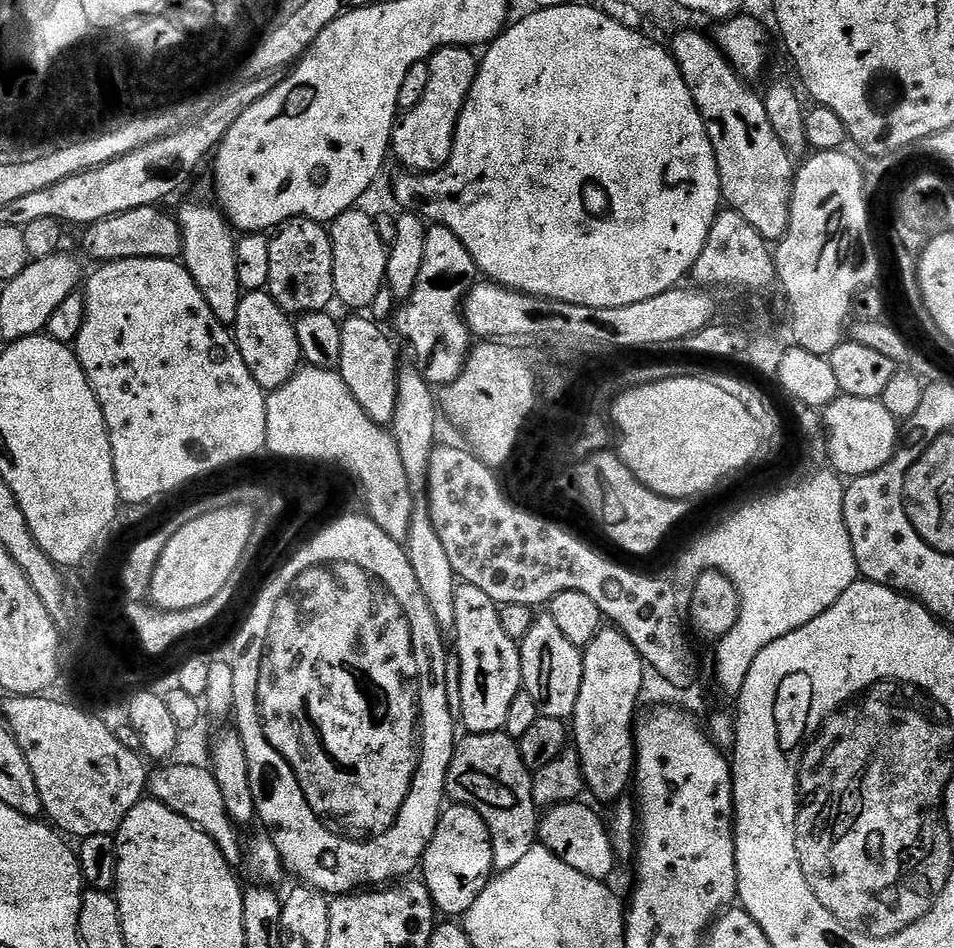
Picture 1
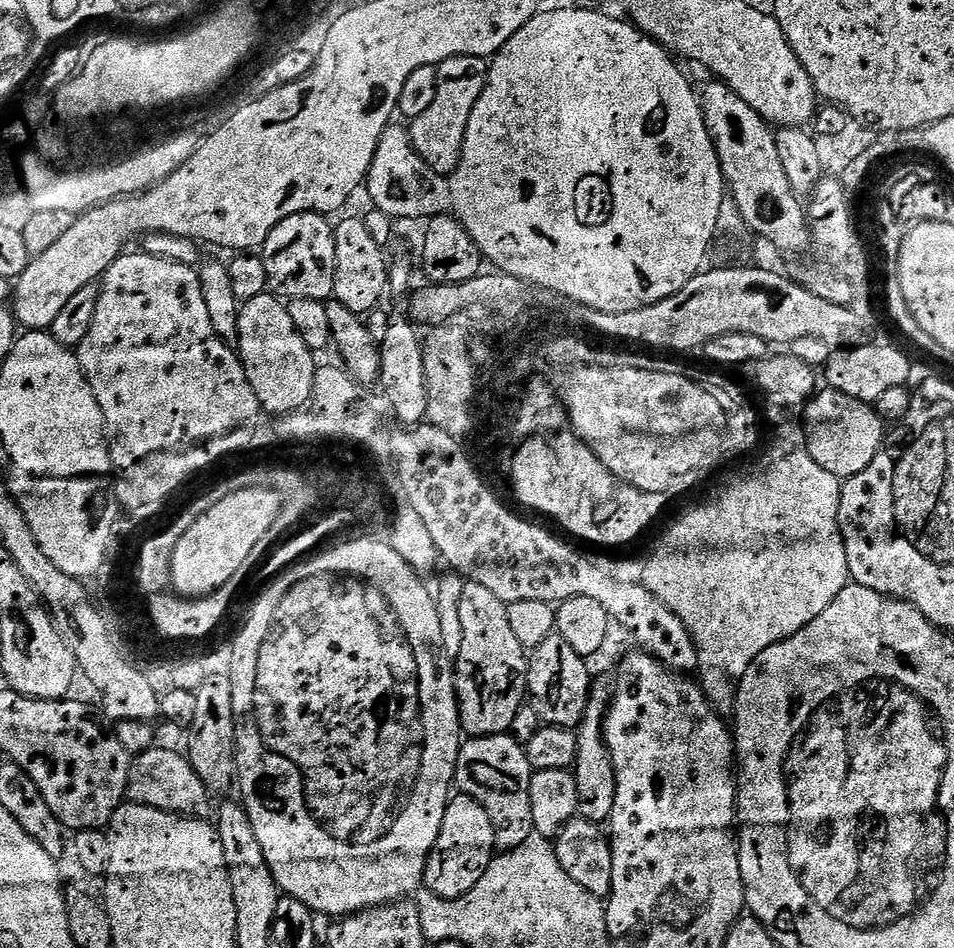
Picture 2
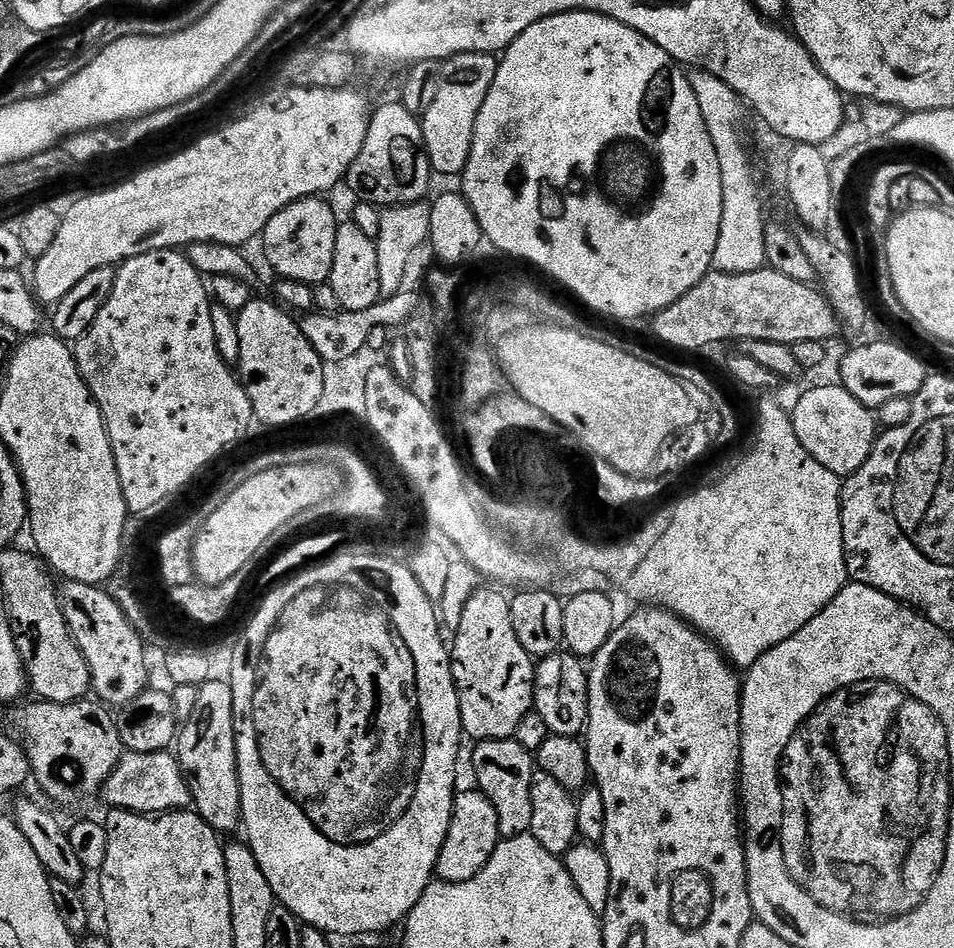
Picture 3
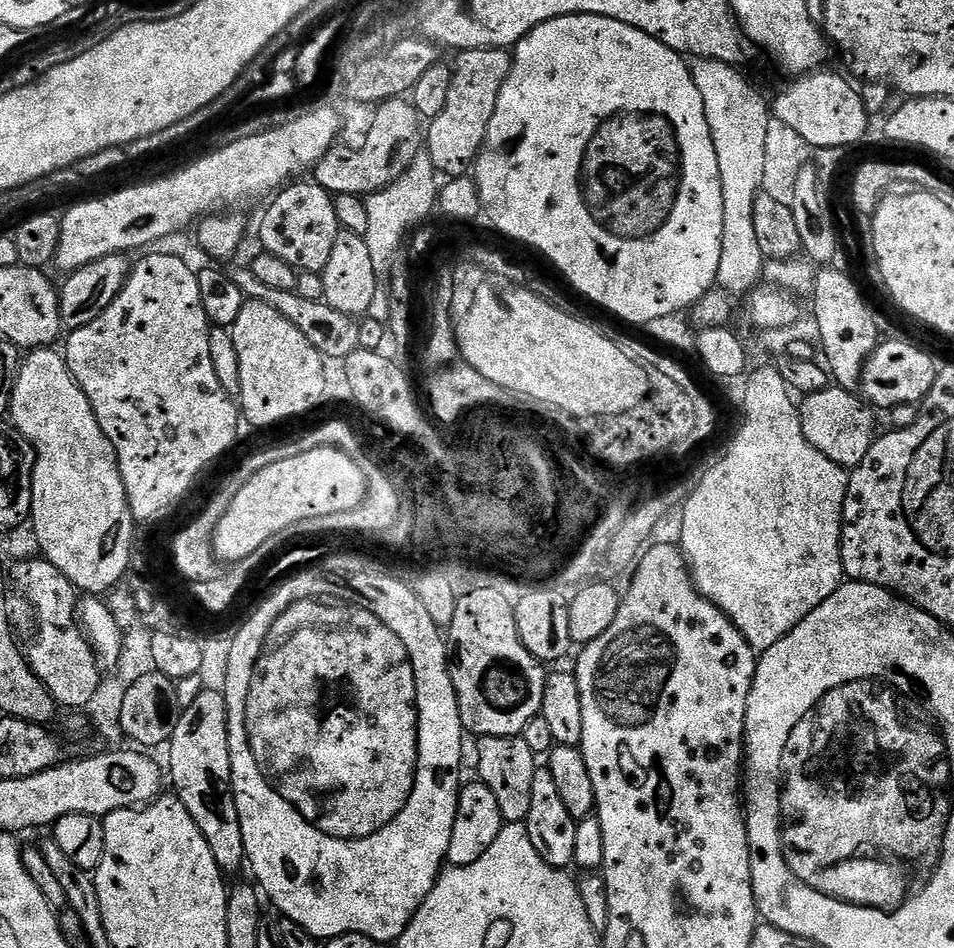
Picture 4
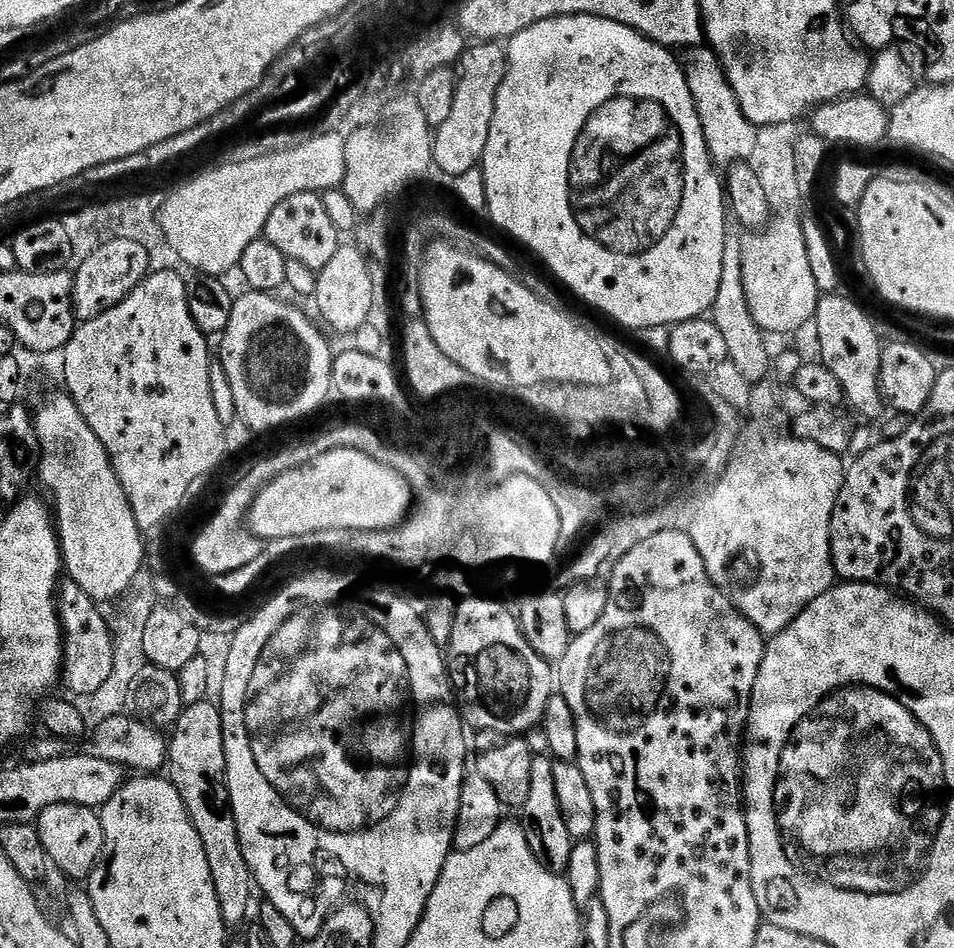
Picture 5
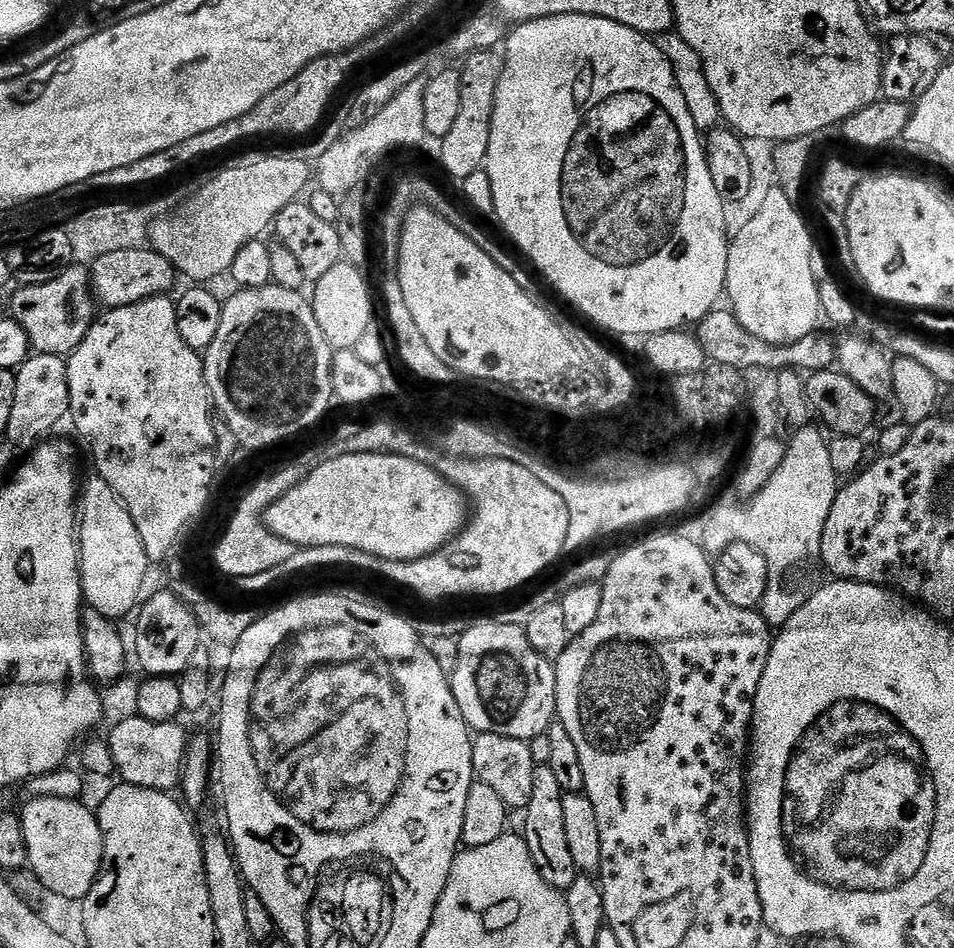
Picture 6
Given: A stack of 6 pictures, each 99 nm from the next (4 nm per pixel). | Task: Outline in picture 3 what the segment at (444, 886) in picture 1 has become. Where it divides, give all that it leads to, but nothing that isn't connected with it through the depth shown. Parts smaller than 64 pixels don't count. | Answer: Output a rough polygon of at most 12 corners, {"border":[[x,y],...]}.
{"border":[[457,791],[436,863],[445,884],[466,882],[502,839],[483,792]]}

